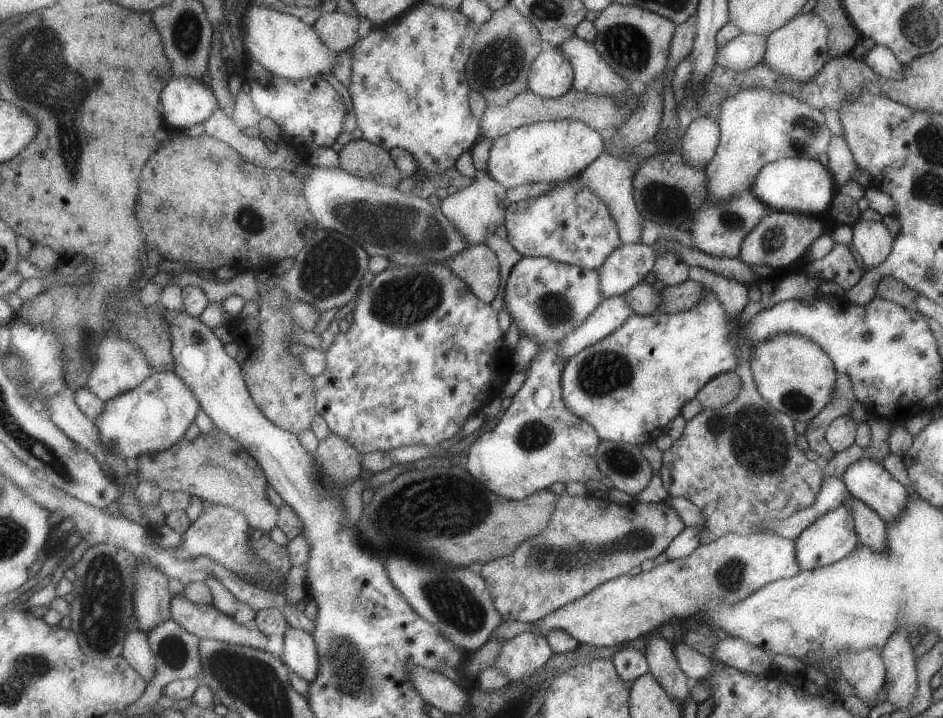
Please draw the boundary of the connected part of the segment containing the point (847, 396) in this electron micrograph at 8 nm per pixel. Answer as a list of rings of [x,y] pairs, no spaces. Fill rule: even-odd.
[[[837,372],[837,374],[838,380],[834,386],[834,400],[807,424],[807,428],[810,428],[810,424],[812,424],[812,426],[826,429],[836,418],[851,413],[852,404],[856,402],[854,388],[852,388],[848,374],[841,372]]]

